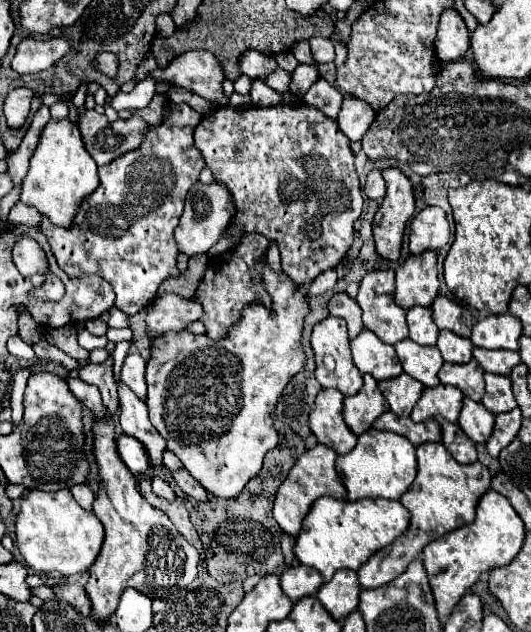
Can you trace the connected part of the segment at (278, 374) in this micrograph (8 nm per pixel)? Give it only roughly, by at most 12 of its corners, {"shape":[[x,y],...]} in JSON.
{"shape":[[266,256],[272,306],[222,340],[168,332],[148,416],[230,498],[276,448],[272,410],[306,364],[308,296]]}

